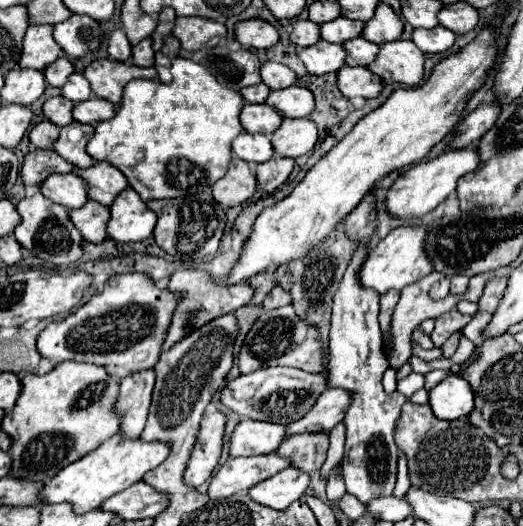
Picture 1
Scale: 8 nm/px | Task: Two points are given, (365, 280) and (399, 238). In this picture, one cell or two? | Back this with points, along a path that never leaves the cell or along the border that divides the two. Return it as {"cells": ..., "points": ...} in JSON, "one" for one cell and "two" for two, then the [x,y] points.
{"cells":"one","points":[[386,260]]}

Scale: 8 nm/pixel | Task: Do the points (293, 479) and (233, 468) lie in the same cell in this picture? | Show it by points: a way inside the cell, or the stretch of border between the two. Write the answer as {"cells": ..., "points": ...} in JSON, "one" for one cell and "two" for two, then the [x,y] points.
{"cells":"two","points":[[247,492],[250,487],[255,487],[260,481],[269,479],[290,466]]}

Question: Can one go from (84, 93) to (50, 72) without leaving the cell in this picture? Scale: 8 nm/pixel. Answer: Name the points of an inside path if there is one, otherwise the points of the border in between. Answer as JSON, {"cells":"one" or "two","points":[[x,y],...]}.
{"cells":"two","points":[[61,88],[68,82],[68,77],[72,75],[72,73],[75,73],[77,70]]}

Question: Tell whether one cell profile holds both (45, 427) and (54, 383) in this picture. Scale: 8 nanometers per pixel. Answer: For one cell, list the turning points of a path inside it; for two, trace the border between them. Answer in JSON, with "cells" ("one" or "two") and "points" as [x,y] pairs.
{"cells":"one","points":[[50,405]]}

